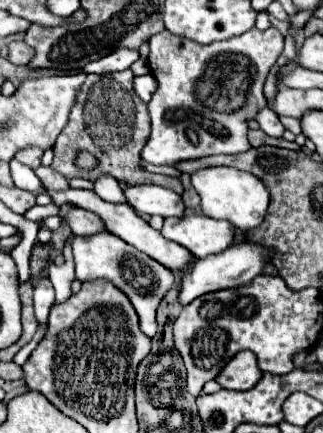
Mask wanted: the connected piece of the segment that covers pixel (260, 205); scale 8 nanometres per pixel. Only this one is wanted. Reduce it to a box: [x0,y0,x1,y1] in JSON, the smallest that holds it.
[190,166,270,230]

